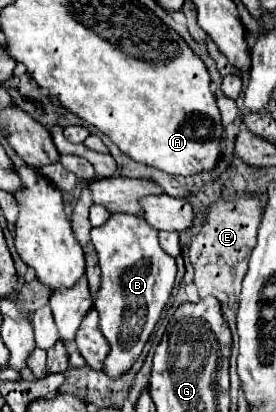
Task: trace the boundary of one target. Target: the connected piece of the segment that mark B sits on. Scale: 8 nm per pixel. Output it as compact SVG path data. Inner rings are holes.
M112 214L104 226L92 228L92 244L102 270L100 292L94 308L100 314L100 330L110 342L104 372L116 378L130 370L148 342L174 288L176 262L160 248L158 230L146 226L140 216Z

